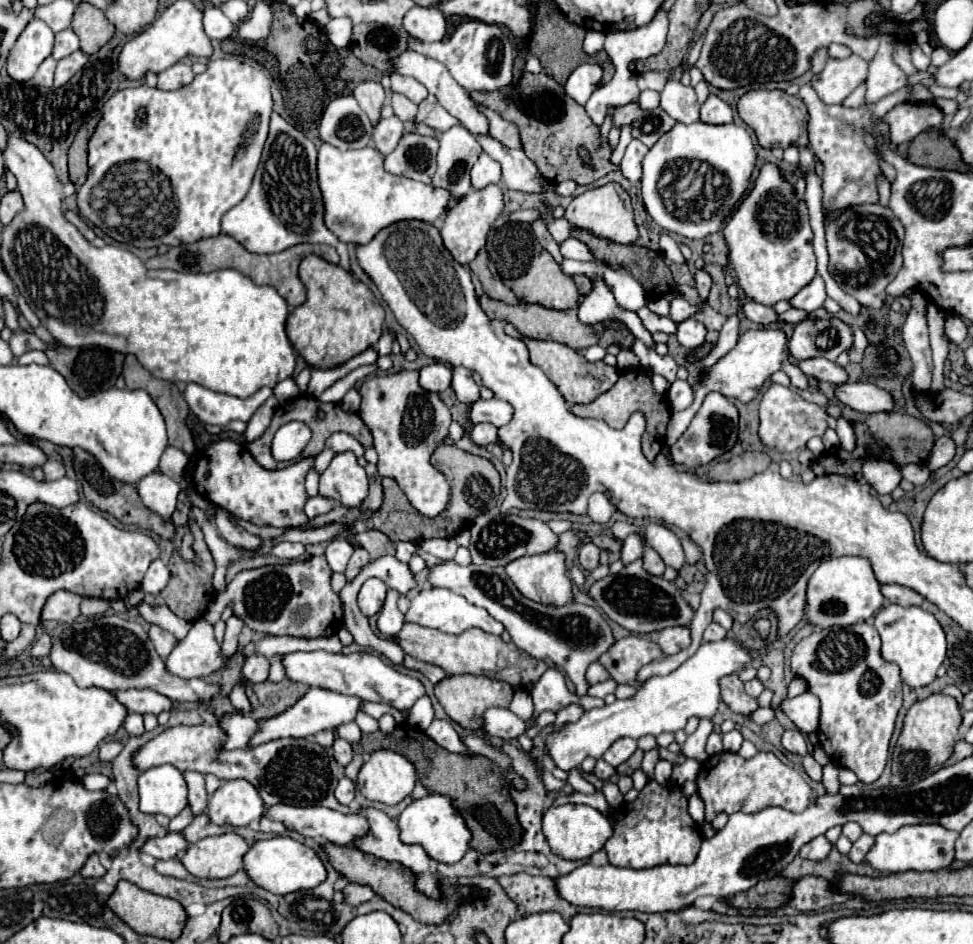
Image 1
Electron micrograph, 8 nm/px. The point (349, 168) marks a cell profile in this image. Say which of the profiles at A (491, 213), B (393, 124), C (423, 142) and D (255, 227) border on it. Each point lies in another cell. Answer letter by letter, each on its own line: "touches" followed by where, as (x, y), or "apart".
A: touches (446, 215)
B: touches (377, 149)
C: touches (402, 175)
D: touches (323, 201)

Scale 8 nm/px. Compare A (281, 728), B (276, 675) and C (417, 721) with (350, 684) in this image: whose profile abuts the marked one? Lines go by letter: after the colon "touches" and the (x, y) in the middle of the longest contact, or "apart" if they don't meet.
A: touches (338, 691)
B: touches (282, 666)
C: touches (415, 701)

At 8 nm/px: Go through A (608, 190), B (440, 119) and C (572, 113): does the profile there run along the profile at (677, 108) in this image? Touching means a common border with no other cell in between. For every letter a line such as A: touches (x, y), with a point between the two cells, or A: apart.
A: apart
B: apart
C: apart

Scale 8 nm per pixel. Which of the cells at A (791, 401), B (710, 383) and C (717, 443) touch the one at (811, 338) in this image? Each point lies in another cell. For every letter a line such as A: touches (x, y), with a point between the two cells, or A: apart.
A: apart
B: touches (788, 348)
C: apart

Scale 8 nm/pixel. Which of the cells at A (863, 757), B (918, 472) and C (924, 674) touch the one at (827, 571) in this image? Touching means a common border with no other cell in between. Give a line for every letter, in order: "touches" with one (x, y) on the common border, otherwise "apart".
A: touches (842, 625)
B: apart
C: touches (878, 610)

